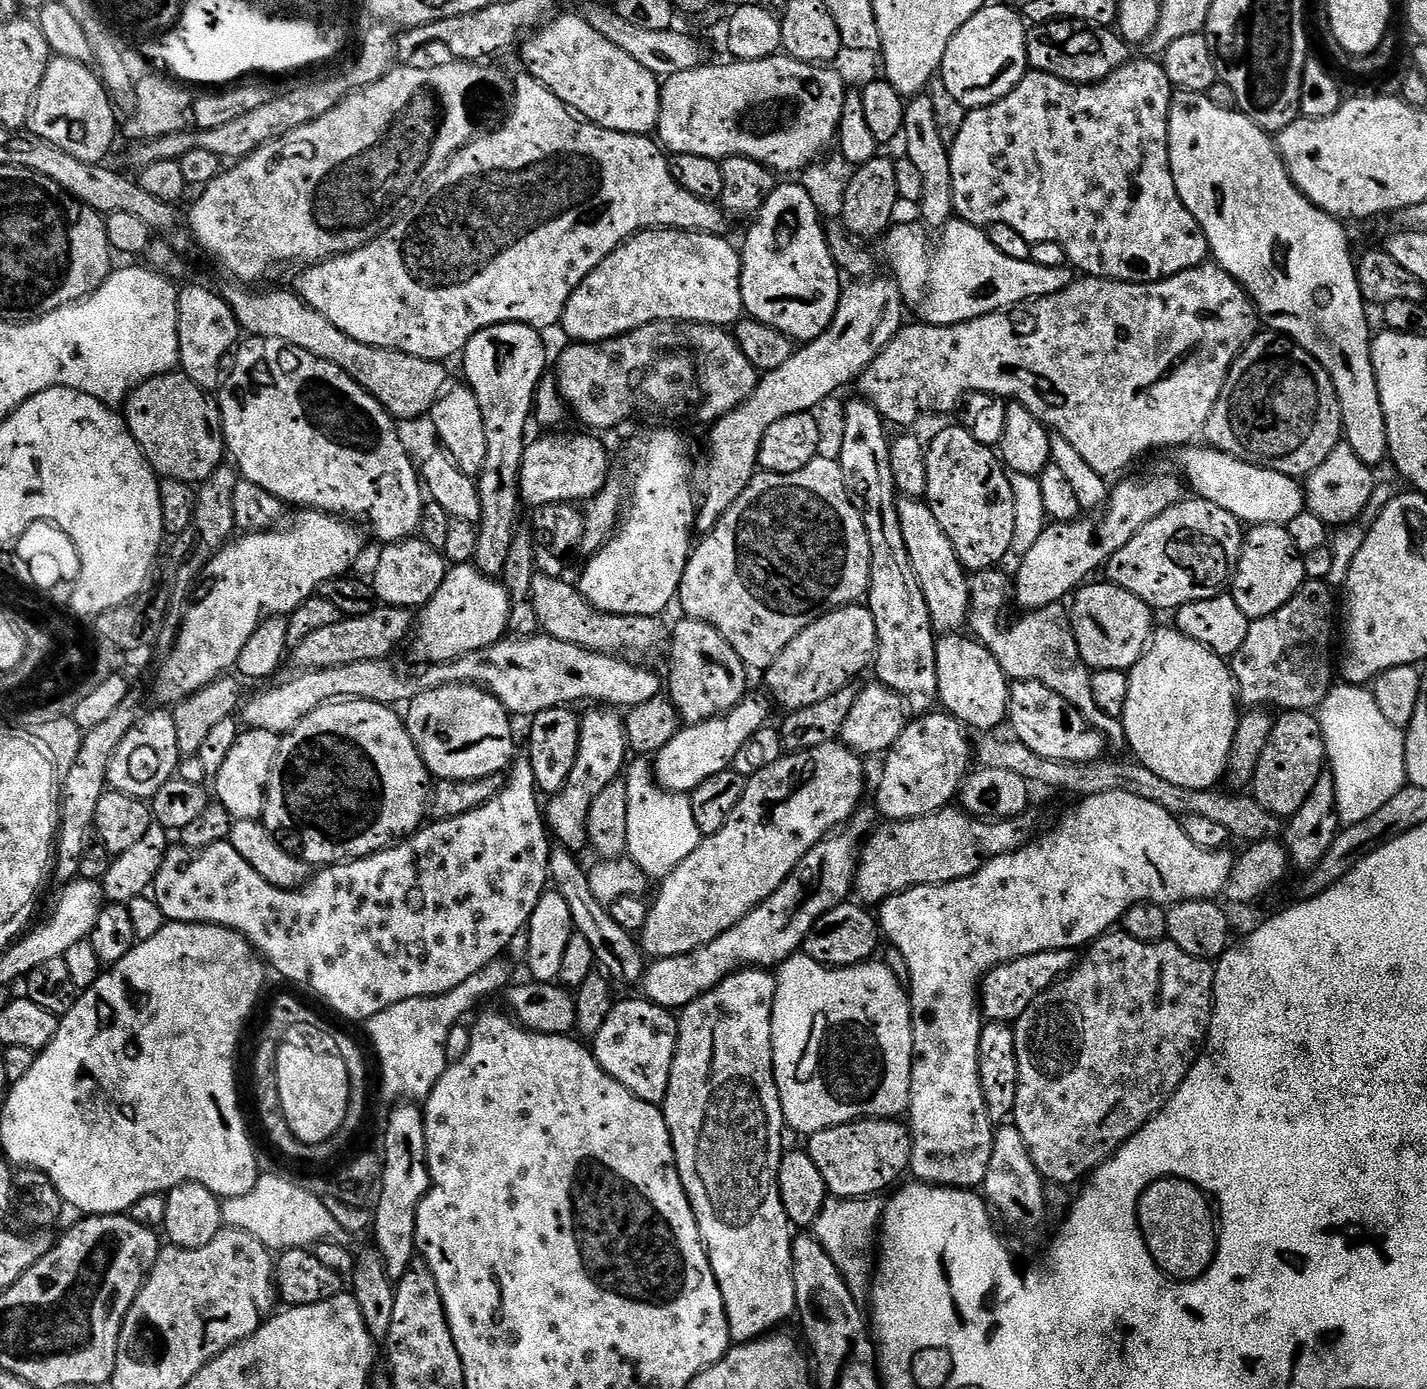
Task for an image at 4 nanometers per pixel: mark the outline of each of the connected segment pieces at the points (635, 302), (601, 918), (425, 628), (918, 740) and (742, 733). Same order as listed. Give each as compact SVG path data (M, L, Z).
M657 228L655 230L641 230L637 232L636 235L631 236L629 240L625 240L623 244L619 244L619 246L577 286L574 290L574 294L570 294L570 298L564 307L564 318L562 321L562 329L564 328L565 334L569 336L567 339L582 344L601 344L604 340L613 340L615 336L624 336L627 332L633 332L635 328L641 328L647 324L665 322L664 320L687 322L689 324L714 324L717 326L735 325L737 321L741 319L742 313L744 312L742 290L740 289L740 261L742 256L737 249L735 252L735 250L723 240L724 238L723 235L713 234L711 232L690 232L678 228Z
M563 846L553 847L548 853L548 874L551 883L562 894L562 898L566 898L566 906L570 906L575 931L584 935L587 942L590 942L601 969L607 970L613 977L621 976L628 984L639 985L646 971L646 956L637 937L622 930L622 926L618 926L618 922L610 918L607 907L601 904L598 898L594 898L588 881L588 872L580 869L580 864L576 860L579 859Z
M458 564L449 567L444 574L440 588L432 595L427 604L419 609L414 620L414 636L416 641L412 648L416 656L428 664L448 664L452 660L462 658L479 648L489 648L505 639L508 632L509 597L504 585L495 579L481 575L472 564Z
M939 711L921 720L909 719L902 734L883 757L884 769L880 772L880 785L876 788L875 807L880 816L884 815L885 821L930 816L957 799L960 785L970 771L970 742L964 738L965 729L960 721L949 716L947 711Z
M745 698L727 714L716 716L701 724L690 724L681 727L679 732L662 746L662 750L654 756L654 780L666 792L682 792L691 794L706 778L714 778L714 774L729 771L738 758L738 750L746 742L756 736L756 732L765 727L764 708L756 700Z

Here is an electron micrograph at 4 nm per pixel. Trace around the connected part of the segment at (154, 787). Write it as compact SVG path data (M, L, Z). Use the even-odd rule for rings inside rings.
M160 711L164 712L141 715L118 746L108 771L108 783L115 791L147 801L177 775L182 757L178 748L178 734L174 730L174 718L171 711Z

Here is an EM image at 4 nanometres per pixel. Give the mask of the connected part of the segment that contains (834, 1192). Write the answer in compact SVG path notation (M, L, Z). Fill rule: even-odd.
M859 1118L850 1124L834 1126L807 1137L806 1151L814 1158L829 1193L836 1198L872 1198L883 1188L891 1189L903 1172L909 1171L912 1163L912 1133L907 1123L899 1124L896 1118Z

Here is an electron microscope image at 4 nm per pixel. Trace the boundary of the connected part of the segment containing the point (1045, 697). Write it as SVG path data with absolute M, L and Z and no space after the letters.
M1018 680L1011 685L1008 697L1008 714L1010 725L1014 731L1015 739L1021 740L1034 754L1042 754L1047 760L1061 760L1067 764L1090 764L1093 760L1099 760L1105 755L1104 743L1106 737L1099 728L1088 723L1081 714L1066 698L1062 698L1054 690L1050 690L1042 682L1037 680Z

